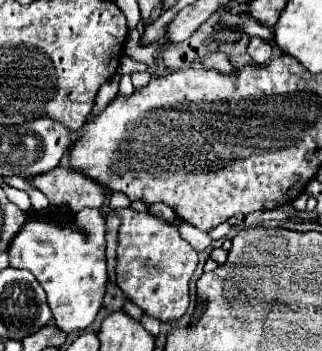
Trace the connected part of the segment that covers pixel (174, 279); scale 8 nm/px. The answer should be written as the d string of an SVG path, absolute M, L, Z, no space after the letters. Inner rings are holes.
M116 209L114 213L122 217L122 225L118 229L116 259L118 287L146 315L168 323L178 321L190 305L188 283L198 265L198 253L180 237L174 225L162 223L148 213L136 213L134 209Z

